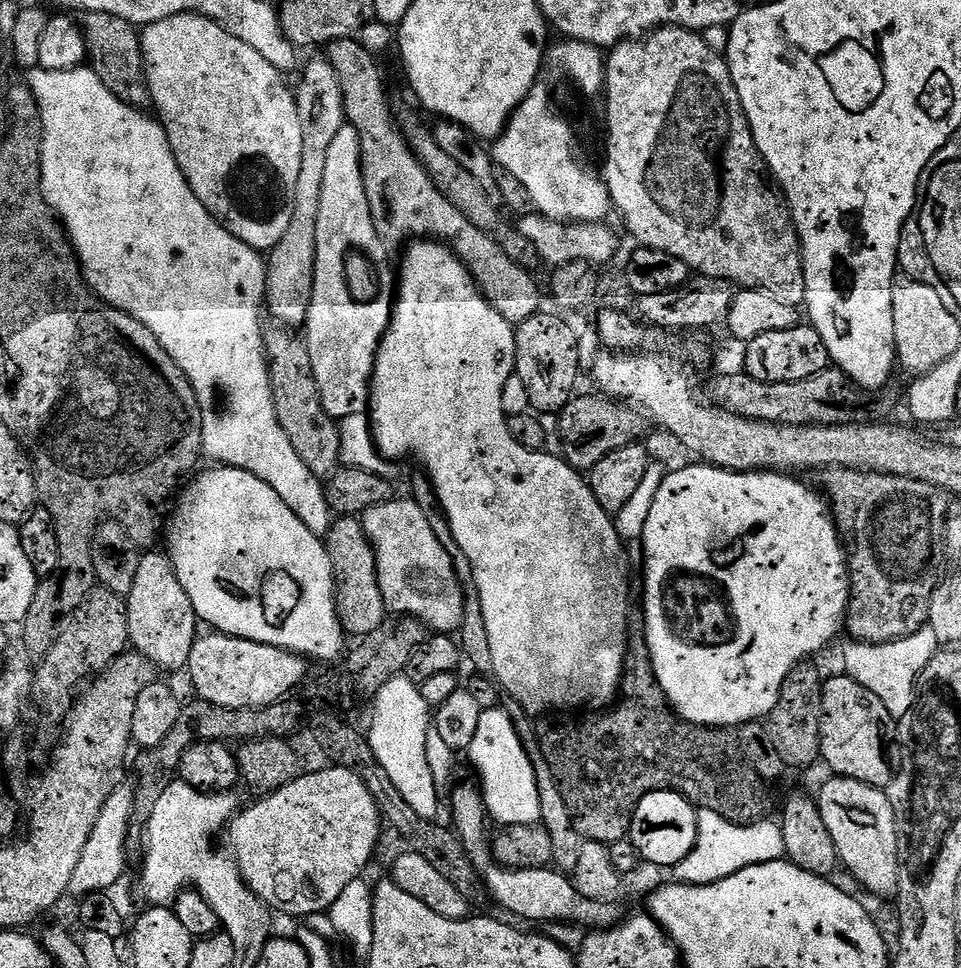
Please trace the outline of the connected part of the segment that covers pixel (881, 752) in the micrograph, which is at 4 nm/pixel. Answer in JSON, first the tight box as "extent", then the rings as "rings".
{"extent":[820,675,894,789],"rings":[[[839,675],[824,680],[820,715],[820,754],[823,763],[828,763],[837,777],[887,789],[894,775],[893,761],[892,764],[888,761],[888,731],[891,728],[893,731],[893,718],[886,706],[878,702],[878,697],[866,690],[866,686],[858,686],[852,676]]]}

